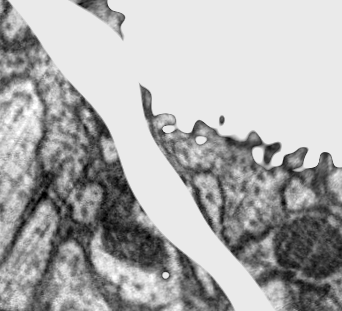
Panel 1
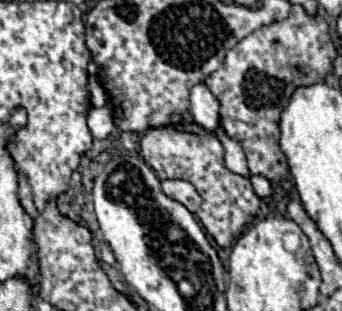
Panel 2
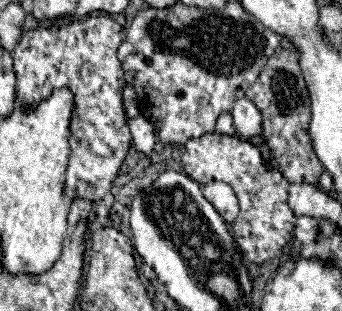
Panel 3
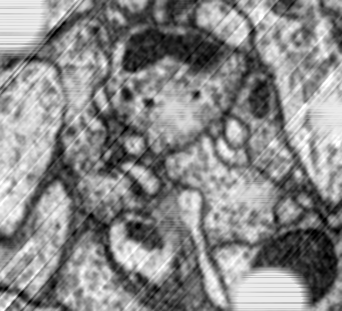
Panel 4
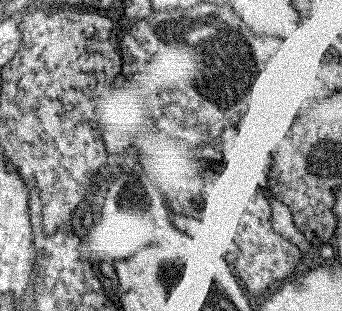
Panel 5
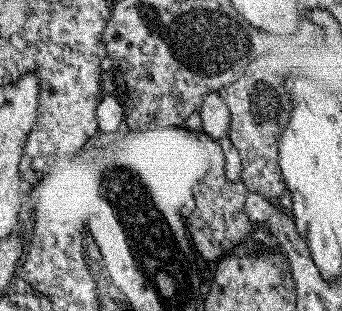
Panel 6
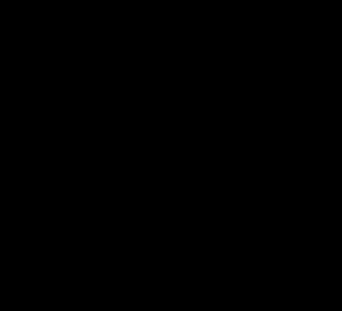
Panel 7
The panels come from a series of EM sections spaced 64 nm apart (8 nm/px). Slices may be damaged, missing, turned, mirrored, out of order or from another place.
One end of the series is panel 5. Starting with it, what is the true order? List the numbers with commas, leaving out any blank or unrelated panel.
5, 2, 6, 3, 1, 4

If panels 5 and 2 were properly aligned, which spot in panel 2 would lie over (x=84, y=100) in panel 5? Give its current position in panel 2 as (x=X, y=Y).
(x=64, y=88)

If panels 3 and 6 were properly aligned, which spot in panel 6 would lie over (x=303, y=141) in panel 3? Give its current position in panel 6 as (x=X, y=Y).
(x=268, y=149)

